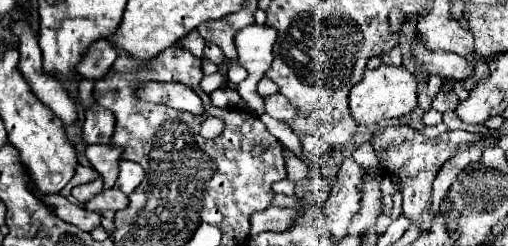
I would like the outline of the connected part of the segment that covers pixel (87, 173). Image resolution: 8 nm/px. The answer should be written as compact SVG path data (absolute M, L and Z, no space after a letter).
M81 164L76 166L74 177L70 182L62 189L60 194L64 197L68 197L71 194L71 190L80 184L89 183L95 180L100 174L92 167L85 167Z

